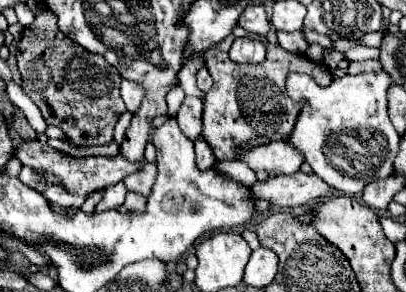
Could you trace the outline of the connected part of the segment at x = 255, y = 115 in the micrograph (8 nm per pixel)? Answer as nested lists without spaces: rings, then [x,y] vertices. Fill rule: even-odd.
[[[237,26],[225,40],[205,52],[205,66],[213,76],[213,86],[203,100],[203,138],[217,160],[235,160],[239,150],[273,140],[289,140],[299,114],[299,104],[293,102],[285,90],[285,80],[291,72],[309,74],[321,86],[329,86],[333,80],[325,64],[315,64],[305,54],[293,54],[281,46],[273,46],[265,38],[259,38],[267,46],[267,58],[261,64],[237,64],[229,60],[227,52],[233,38],[239,36],[247,36],[247,32]]]

